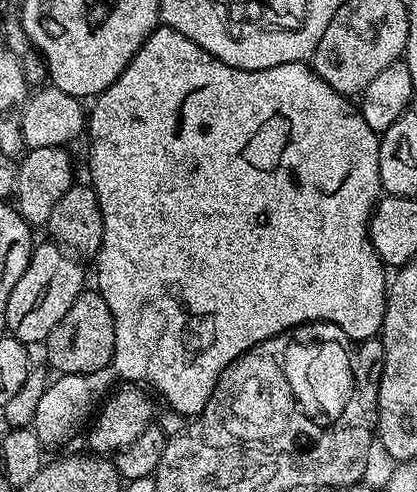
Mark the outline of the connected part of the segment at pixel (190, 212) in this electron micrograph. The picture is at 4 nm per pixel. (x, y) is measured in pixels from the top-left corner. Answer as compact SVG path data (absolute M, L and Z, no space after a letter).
M160 25L150 33L150 37L138 49L138 53L134 53L128 68L101 95L95 96L93 103L96 104L90 107L90 114L86 119L86 154L88 153L88 167L92 170L90 185L96 190L96 196L100 202L102 221L104 222L102 245L94 259L94 262L96 262L97 283L95 283L95 286L106 301L106 305L110 305L110 313L114 317L116 344L114 345L111 366L113 368L116 367L117 373L124 378L121 380L131 381L136 385L147 385L153 392L156 390L168 402L165 404L171 410L187 417L199 417L204 411L206 401L210 401L210 393L214 393L214 385L218 385L218 377L222 377L222 373L239 355L246 353L250 348L262 341L272 339L276 335L283 335L289 329L321 321L332 323L338 329L342 329L342 333L346 333L346 337L353 341L375 339L379 336L380 326L384 324L384 310L386 309L384 296L388 293L390 279L386 274L384 262L380 260L378 253L374 253L374 245L368 236L368 222L372 219L372 210L376 207L376 200L381 198L382 195L380 174L378 173L380 135L374 129L370 129L370 125L366 125L359 106L349 96L330 89L330 85L326 85L326 81L322 81L322 77L318 77L318 73L313 71L307 62L274 65L270 69L262 69L261 71L243 71L218 61L218 57L206 53L206 49L202 49L197 43L190 41L185 35L175 31L173 27Z

